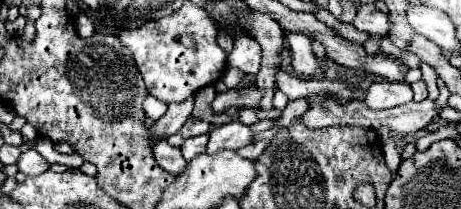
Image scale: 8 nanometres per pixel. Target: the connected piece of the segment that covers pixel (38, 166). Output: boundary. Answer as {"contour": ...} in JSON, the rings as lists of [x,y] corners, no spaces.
{"contour":[[[34,149],[22,153],[22,157],[20,157],[20,161],[16,165],[18,165],[18,169],[24,175],[42,175],[44,171],[50,169],[50,163],[38,151],[34,151]]]}

